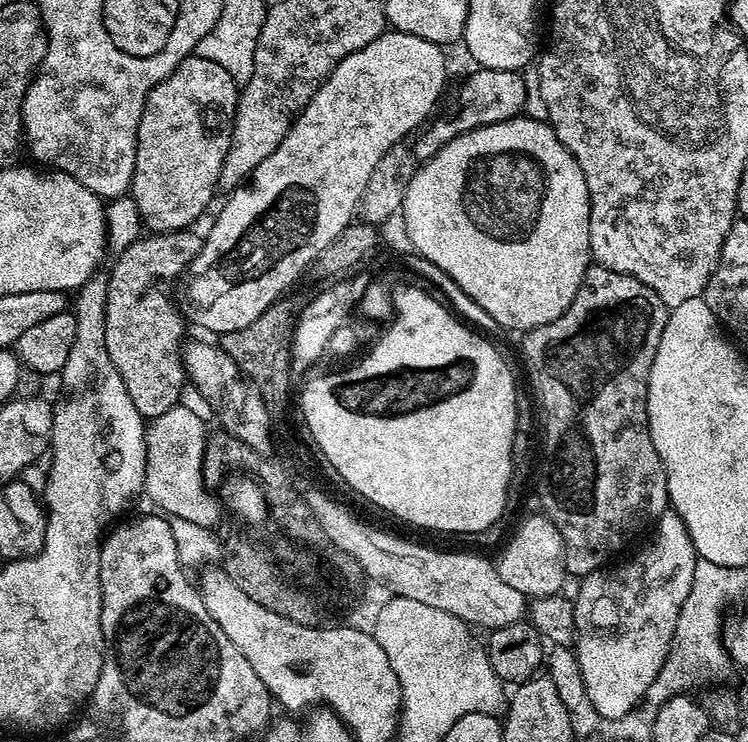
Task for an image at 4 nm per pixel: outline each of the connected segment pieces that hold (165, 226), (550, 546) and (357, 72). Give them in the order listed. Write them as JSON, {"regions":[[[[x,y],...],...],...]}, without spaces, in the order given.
{"regions":[[[[198,55],[186,57],[172,73],[146,98],[142,122],[138,122],[136,165],[130,189],[130,198],[140,211],[140,222],[155,234],[176,234],[179,228],[188,228],[208,208],[212,191],[217,191],[222,162],[232,141],[232,127],[236,117],[238,86],[218,62],[210,62]]],[[[530,516],[521,519],[516,533],[508,540],[504,553],[498,559],[502,582],[514,586],[525,598],[555,596],[564,587],[564,539],[547,516]]],[[[385,30],[381,36],[374,38],[374,42],[366,42],[366,46],[362,46],[362,50],[354,50],[354,54],[342,58],[342,62],[338,62],[338,66],[334,66],[334,70],[322,82],[322,86],[316,91],[314,98],[310,98],[308,105],[293,120],[291,130],[286,134],[286,138],[282,138],[282,142],[273,150],[270,158],[266,158],[252,171],[247,182],[241,184],[239,188],[231,189],[229,196],[232,197],[225,202],[224,209],[217,214],[216,221],[213,222],[212,229],[209,230],[208,237],[205,238],[204,245],[200,248],[200,253],[189,264],[187,261],[182,272],[182,279],[179,281],[181,284],[178,307],[189,325],[197,324],[198,327],[205,328],[208,332],[216,332],[215,334],[242,330],[242,326],[250,326],[250,322],[254,322],[254,318],[258,318],[258,314],[262,314],[270,305],[281,299],[287,293],[284,291],[303,272],[307,273],[311,269],[318,254],[322,254],[322,250],[326,250],[326,246],[330,246],[330,242],[334,242],[334,238],[338,238],[338,234],[342,234],[342,230],[346,230],[346,226],[353,223],[354,217],[361,207],[361,200],[367,190],[370,176],[373,174],[374,168],[378,166],[378,162],[382,161],[382,156],[392,146],[408,138],[404,136],[410,135],[409,137],[411,137],[437,111],[437,109],[435,110],[436,103],[439,102],[440,95],[444,92],[444,83],[448,80],[448,64],[444,61],[444,52],[445,49],[441,45],[426,42],[426,38],[418,38],[414,34],[395,30]]]]}

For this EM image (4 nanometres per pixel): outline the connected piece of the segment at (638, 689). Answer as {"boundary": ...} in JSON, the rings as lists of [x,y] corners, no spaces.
{"boundary":[[[669,510],[662,513],[654,525],[651,536],[652,541],[637,556],[630,557],[625,564],[613,563],[583,577],[574,601],[574,651],[578,658],[578,666],[582,669],[582,682],[586,682],[588,704],[596,707],[597,714],[607,721],[622,718],[628,712],[634,711],[643,701],[650,684],[658,678],[659,671],[662,670],[672,648],[679,610],[686,602],[691,586],[696,580],[696,547],[677,512]]]}

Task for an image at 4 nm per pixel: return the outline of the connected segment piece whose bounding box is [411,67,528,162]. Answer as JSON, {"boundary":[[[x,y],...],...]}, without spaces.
{"boundary":[[[477,67],[475,71],[476,73],[460,88],[460,96],[464,101],[457,106],[456,113],[453,116],[437,115],[415,137],[415,140],[417,139],[416,144],[411,145],[411,150],[417,162],[434,158],[434,154],[438,154],[438,150],[442,150],[442,146],[453,140],[455,136],[461,136],[475,128],[490,126],[494,122],[512,120],[524,112],[524,103],[528,95],[526,94],[526,82],[519,71],[511,72],[510,70],[494,70],[493,68],[482,67]]]}

